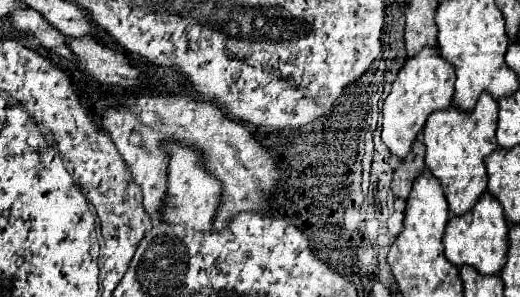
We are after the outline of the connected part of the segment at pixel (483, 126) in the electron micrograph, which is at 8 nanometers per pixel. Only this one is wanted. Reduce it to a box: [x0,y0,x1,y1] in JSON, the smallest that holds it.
[422,92,498,216]

